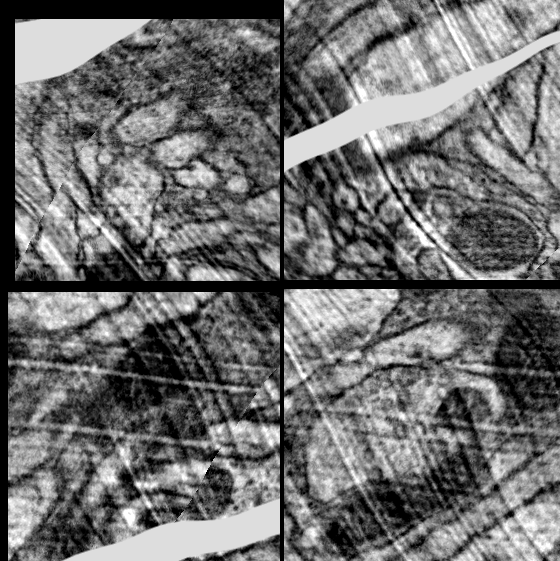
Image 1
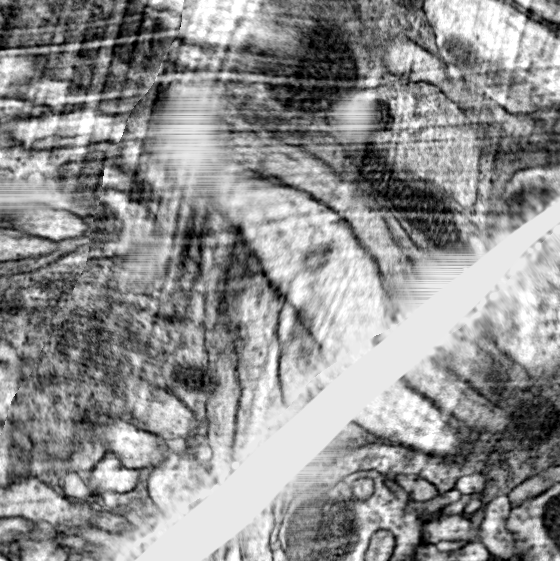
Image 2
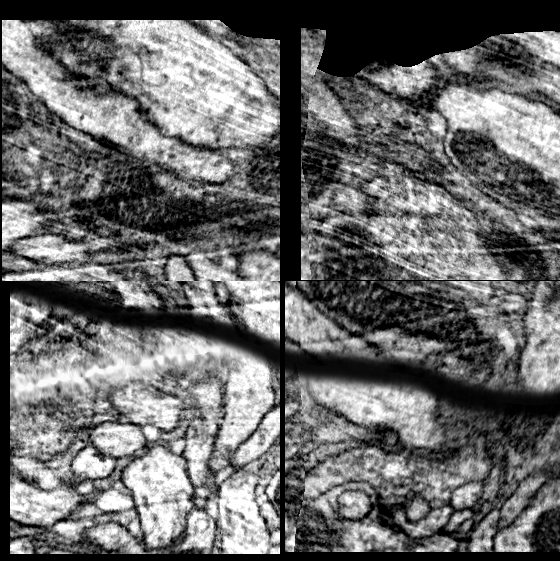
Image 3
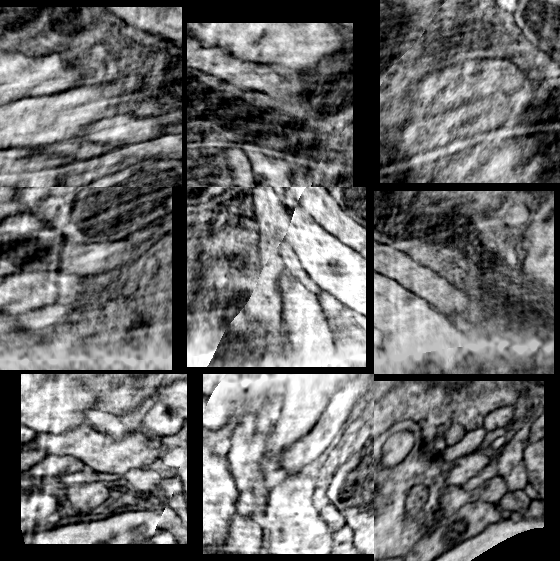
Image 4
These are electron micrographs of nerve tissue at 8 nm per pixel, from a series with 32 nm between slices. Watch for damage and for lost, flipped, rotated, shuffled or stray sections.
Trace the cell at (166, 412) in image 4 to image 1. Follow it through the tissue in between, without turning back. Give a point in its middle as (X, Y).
(197, 175)

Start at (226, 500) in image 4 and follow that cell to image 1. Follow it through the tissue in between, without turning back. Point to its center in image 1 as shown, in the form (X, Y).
(131, 184)

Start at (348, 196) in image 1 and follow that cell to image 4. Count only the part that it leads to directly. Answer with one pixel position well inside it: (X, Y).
(498, 419)

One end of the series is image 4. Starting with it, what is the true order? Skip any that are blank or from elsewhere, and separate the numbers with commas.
4, 3, 2, 1

